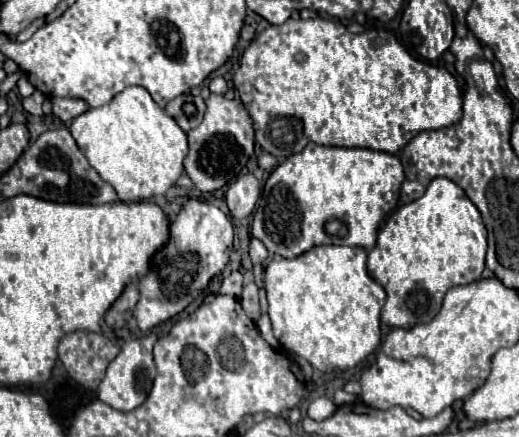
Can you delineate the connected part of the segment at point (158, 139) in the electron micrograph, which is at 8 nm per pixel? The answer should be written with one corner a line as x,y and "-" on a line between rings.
129,86
109,104
89,108
71,122
69,130
89,164
115,188
123,202
161,196
185,172
183,160
189,152
187,134
163,108
159,108
143,86

